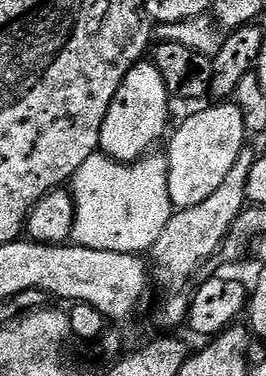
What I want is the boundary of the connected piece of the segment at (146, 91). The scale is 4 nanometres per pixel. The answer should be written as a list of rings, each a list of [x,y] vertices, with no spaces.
[[[140,61],[125,73],[113,101],[109,105],[109,113],[105,113],[105,121],[101,125],[99,151],[115,159],[119,163],[133,163],[142,159],[152,150],[151,147],[167,131],[167,110],[172,100],[165,89],[165,81],[161,81],[161,73],[157,73],[154,62]]]

